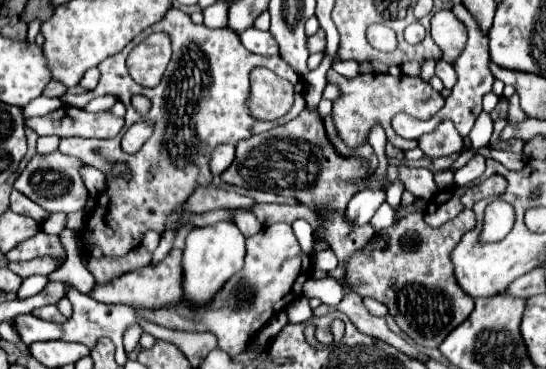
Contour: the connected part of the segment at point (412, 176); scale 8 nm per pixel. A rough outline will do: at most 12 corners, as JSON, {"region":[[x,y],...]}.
{"region":[[389,166],[387,182],[401,178],[405,188],[431,200],[437,194],[427,168]]}

